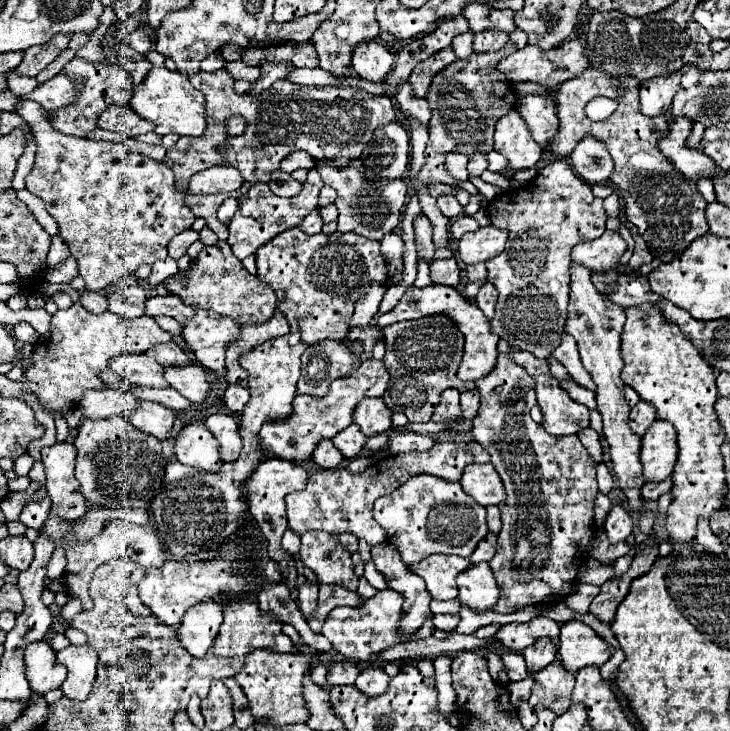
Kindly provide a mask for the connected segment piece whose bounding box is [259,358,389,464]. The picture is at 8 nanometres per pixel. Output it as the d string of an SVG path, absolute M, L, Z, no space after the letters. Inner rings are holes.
M367 358L349 376L333 380L327 396L317 398L309 394L297 394L293 400L293 414L289 418L269 420L261 426L259 444L263 452L269 452L281 460L301 464L311 456L313 448L321 438L333 438L337 432L341 432L353 422L353 412L361 400L369 396L377 396L377 398L383 396L383 392L387 390L387 380L389 380L389 374L385 372L383 362Z

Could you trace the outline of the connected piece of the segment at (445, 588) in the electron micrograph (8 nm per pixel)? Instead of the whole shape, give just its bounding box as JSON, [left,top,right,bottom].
[409,554,471,600]

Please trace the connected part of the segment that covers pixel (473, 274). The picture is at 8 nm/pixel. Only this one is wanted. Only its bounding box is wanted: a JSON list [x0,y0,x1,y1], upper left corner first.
[467,264,487,282]

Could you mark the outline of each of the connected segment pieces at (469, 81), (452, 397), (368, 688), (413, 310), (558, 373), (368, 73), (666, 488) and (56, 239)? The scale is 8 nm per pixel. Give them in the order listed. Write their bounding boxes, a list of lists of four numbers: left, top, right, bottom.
[[417,30,527,184],[431,388,461,422],[355,666,389,696],[377,286,497,380],[549,356,571,380],[353,40,393,82],[641,477,672,500],[47,236,69,268]]

